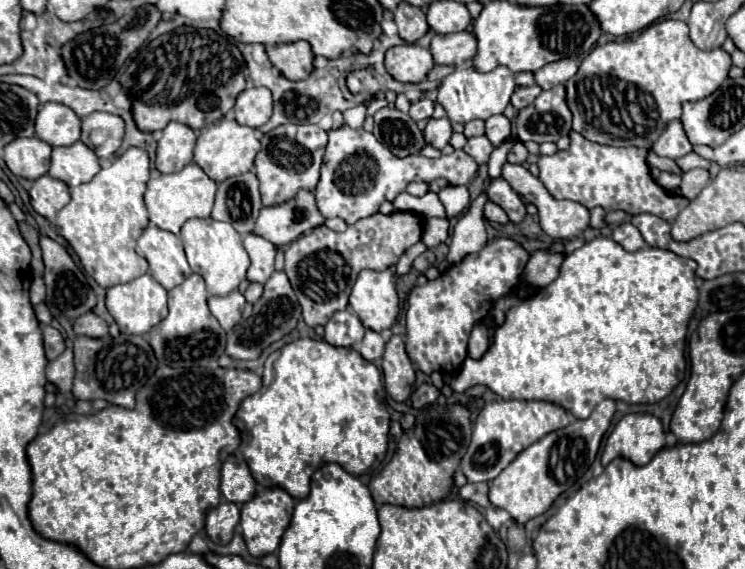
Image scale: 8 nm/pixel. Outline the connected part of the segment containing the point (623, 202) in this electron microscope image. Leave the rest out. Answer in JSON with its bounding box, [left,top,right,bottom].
[539,132,689,222]

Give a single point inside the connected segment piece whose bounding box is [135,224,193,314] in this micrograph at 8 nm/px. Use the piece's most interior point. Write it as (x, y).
(163, 251)

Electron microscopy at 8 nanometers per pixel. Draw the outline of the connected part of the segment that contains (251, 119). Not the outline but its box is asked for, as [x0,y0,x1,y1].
[235,88,271,128]

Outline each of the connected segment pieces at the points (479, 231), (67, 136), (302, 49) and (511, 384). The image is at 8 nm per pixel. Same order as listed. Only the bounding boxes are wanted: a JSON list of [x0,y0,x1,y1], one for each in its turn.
[[447,194,487,264],[35,104,81,146],[271,40,313,80],[451,236,699,418]]

